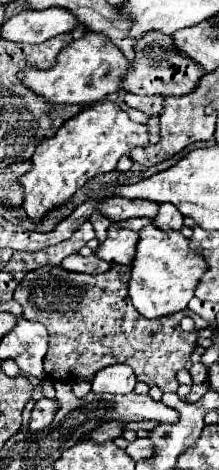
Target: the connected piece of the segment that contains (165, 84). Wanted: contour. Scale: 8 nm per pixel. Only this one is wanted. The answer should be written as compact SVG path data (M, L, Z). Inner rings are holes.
M149 32L143 34L143 38L135 46L137 58L131 62L127 76L123 78L123 90L139 94L139 96L185 96L191 90L195 90L195 84L199 84L199 78L203 76L203 70L191 62L189 58L183 58L179 50L173 46L171 36L161 32Z

